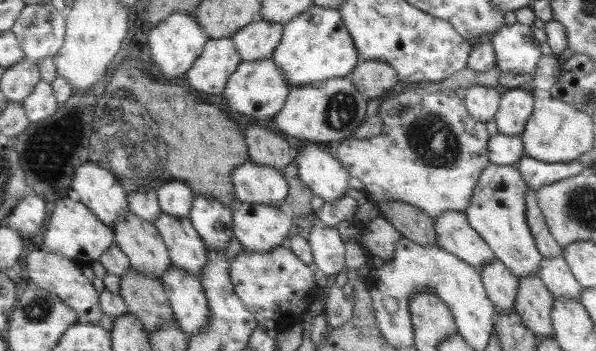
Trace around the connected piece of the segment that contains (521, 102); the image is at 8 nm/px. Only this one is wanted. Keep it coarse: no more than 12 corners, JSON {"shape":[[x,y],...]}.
{"shape":[[528,88],[503,91],[498,131],[522,136],[535,100]]}

